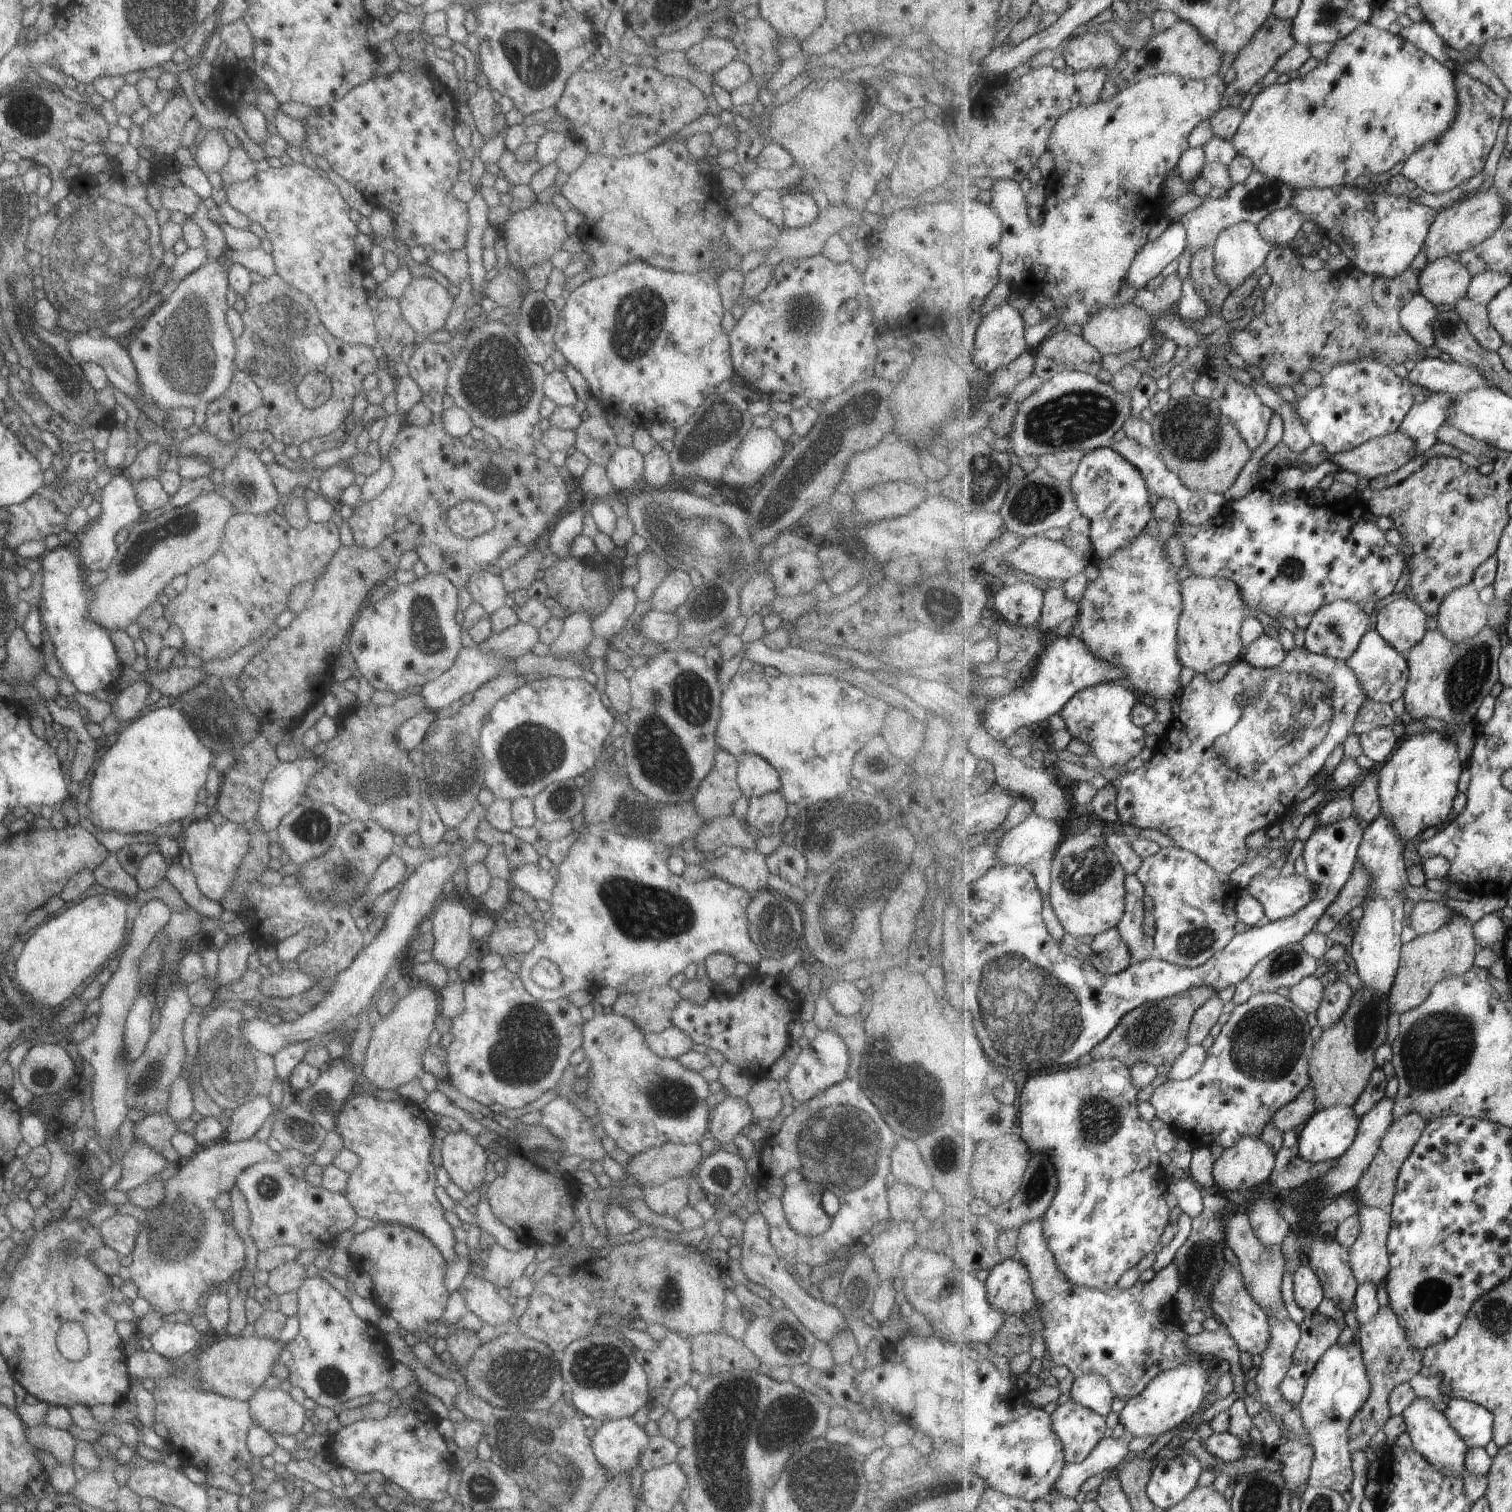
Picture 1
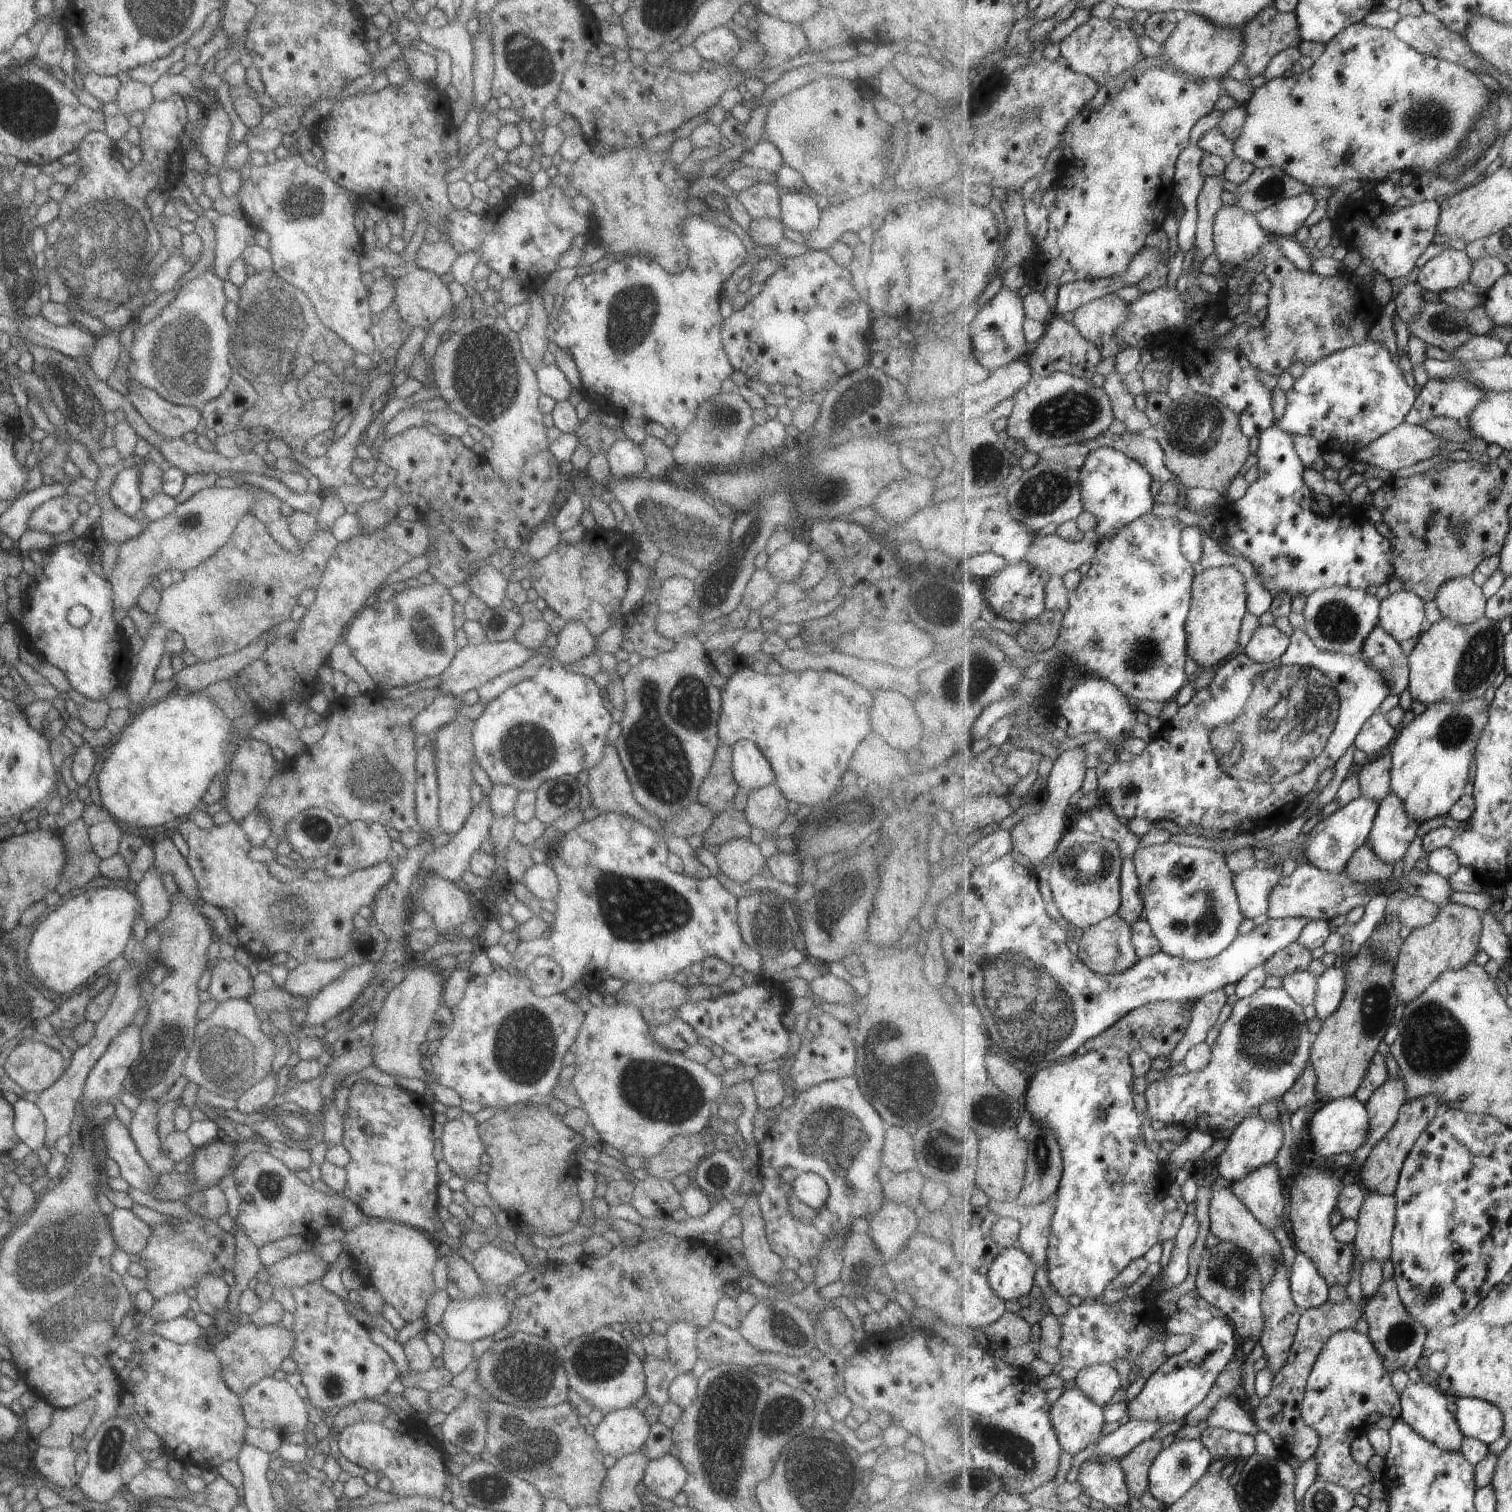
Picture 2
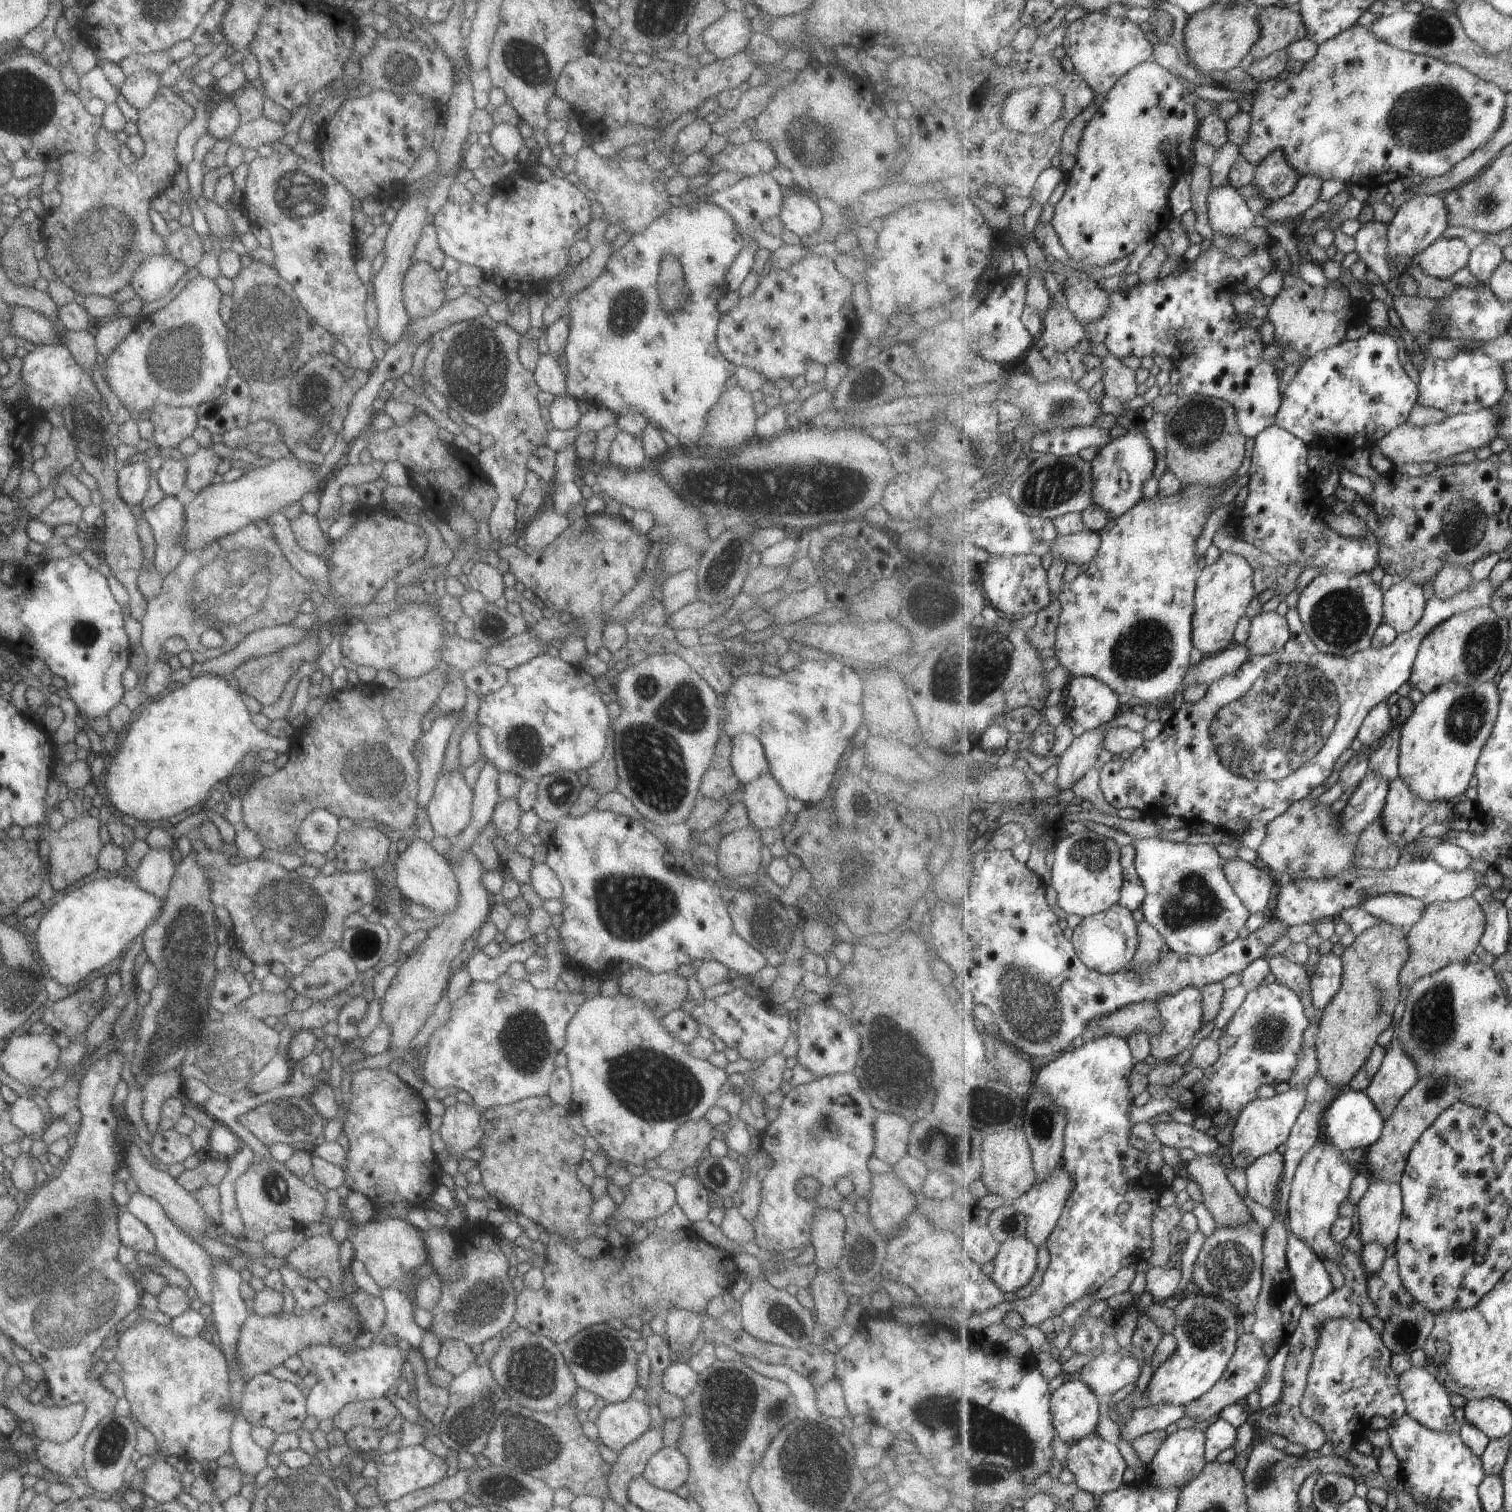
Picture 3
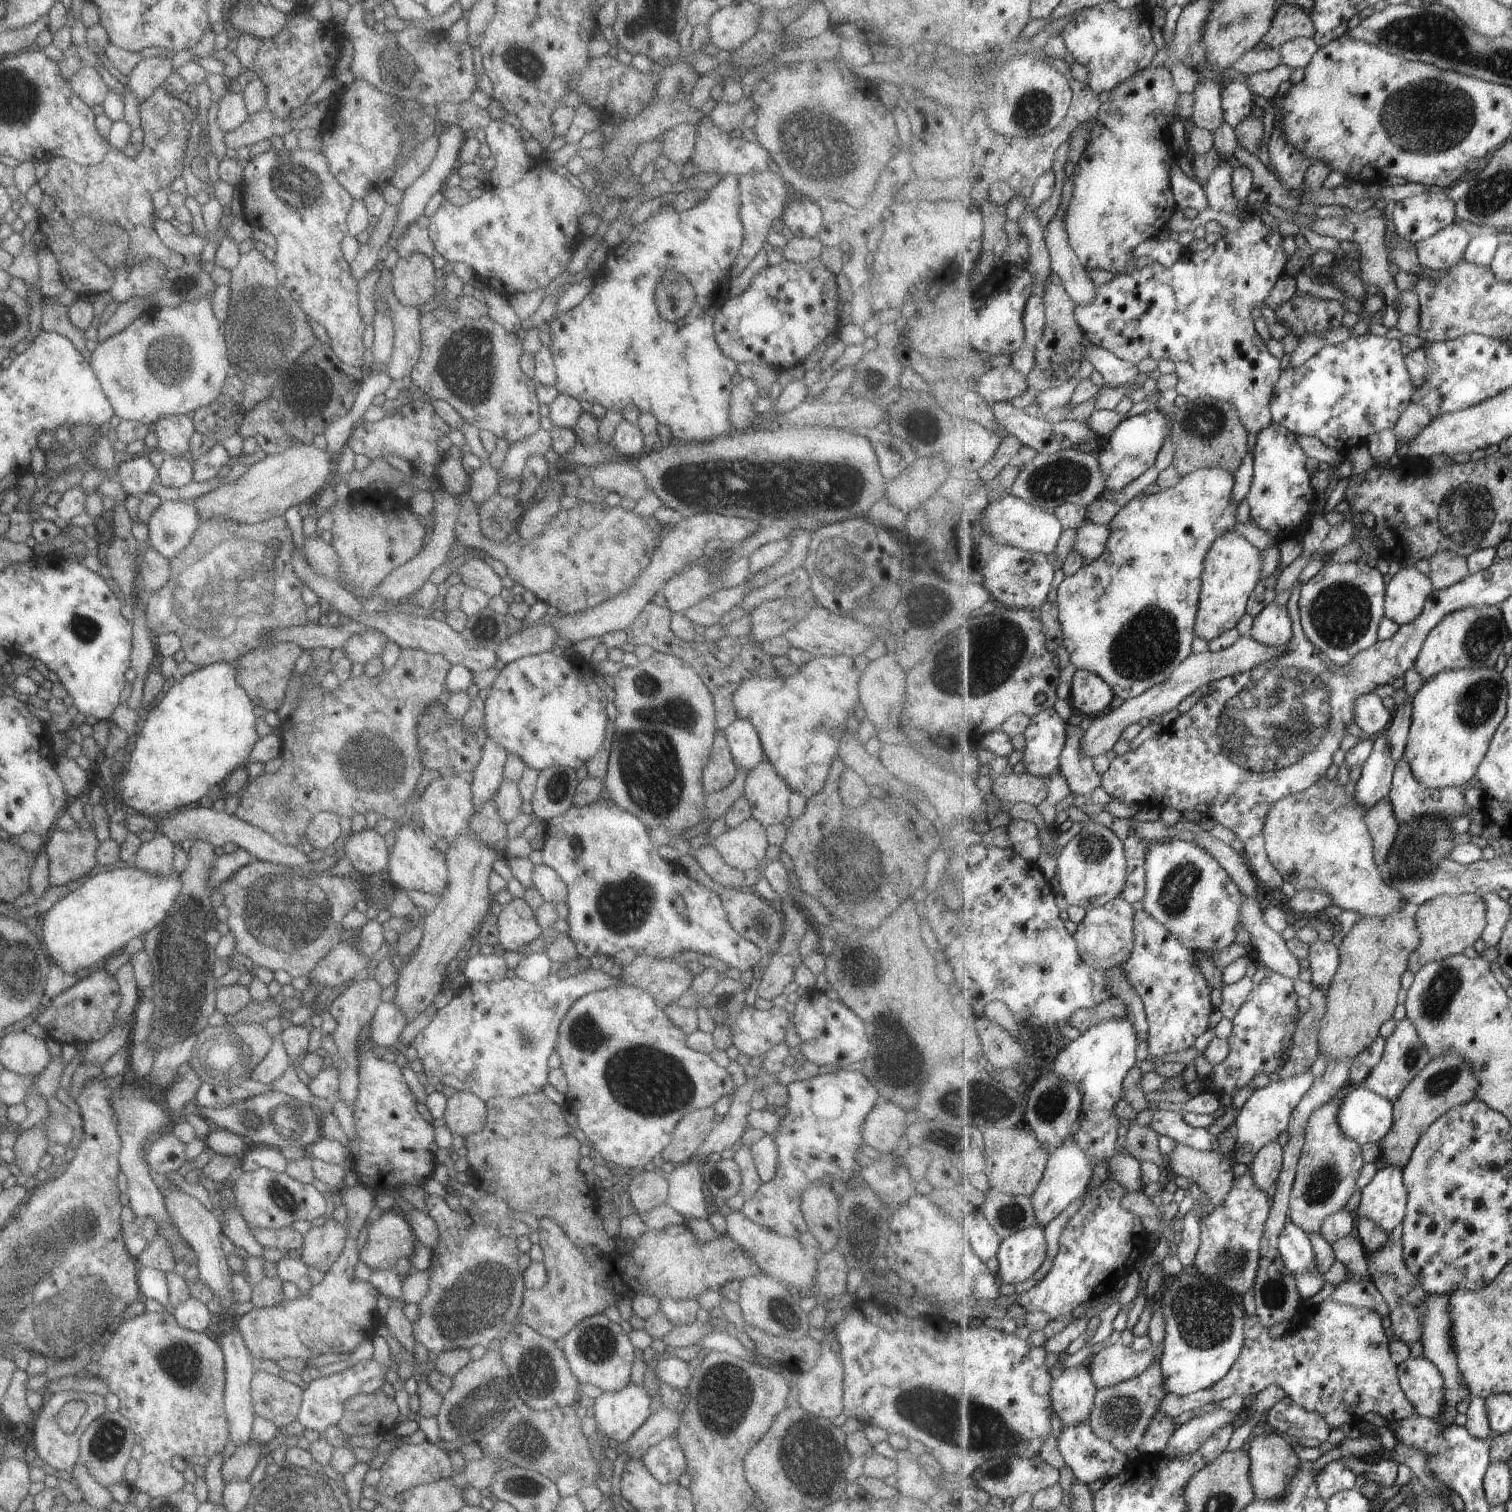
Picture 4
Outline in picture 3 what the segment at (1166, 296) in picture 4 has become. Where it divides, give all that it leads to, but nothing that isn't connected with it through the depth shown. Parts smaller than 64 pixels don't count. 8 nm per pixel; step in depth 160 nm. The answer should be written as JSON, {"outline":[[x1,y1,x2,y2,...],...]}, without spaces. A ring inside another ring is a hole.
{"outline":[[1269,243,1255,245,1255,252,1249,252,1249,256,1233,259,1211,246,1207,251,1201,252,1187,268,1179,266,1165,278,1155,282,1127,282,1122,290,1112,293,1112,306,1107,310,1107,314,1097,322,1087,324,1088,338,1095,344,1105,345,1110,354,1119,359,1127,356,1161,356,1169,360,1173,358,1181,374,1181,382,1176,385,1174,393,1179,397,1204,395,1229,402,1236,409,1241,432,1245,437,1255,439,1261,432,1276,425,1284,394,1281,391,1278,370,1273,362,1265,360,1266,345,1263,344,1259,328,1252,328,1243,321,1237,321,1233,296,1251,294,1251,290,1257,290,1259,282,1267,274,1276,270,1277,264,1271,256,1270,246]]}

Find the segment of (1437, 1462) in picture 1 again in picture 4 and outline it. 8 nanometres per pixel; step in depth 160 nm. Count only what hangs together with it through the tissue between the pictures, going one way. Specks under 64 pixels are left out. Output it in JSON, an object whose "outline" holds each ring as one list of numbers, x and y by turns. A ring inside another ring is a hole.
{"outline":[[1424,1355,1417,1358,1409,1356,1405,1362,1401,1362,1398,1369,1400,1386,1404,1389,1409,1400,1412,1401,1413,1406,1415,1406,1416,1414,1438,1421,1445,1412,1445,1382,1440,1369]]}

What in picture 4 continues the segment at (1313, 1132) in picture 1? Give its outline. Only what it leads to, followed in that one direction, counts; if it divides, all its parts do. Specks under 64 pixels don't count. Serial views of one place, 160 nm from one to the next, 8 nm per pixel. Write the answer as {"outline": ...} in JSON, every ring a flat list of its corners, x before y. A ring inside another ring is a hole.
{"outline":[[1361,1085,1343,1097,1339,1123,1345,1136,1365,1144,1380,1144,1395,1124,1394,1103]]}

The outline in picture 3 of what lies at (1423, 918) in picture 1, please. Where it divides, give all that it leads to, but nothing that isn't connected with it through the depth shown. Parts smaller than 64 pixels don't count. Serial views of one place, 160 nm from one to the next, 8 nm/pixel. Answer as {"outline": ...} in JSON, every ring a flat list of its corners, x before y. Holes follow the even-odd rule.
{"outline":[[1394,893,1371,896,1360,905,1381,921,1409,929,1423,918,1426,906,1423,900]]}

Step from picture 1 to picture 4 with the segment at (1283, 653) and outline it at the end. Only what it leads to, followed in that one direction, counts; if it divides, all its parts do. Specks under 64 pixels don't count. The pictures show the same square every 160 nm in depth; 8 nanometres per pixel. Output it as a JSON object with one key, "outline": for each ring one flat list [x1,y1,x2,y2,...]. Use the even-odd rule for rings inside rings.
{"outline":[[1273,601,1255,618,1248,636,1267,646,1283,646,1293,637,1293,618,1288,606]]}

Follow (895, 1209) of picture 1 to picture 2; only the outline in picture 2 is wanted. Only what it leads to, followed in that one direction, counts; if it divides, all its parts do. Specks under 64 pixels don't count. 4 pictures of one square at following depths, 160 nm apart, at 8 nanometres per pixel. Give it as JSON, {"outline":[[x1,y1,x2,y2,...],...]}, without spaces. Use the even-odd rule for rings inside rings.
{"outline":[[916,1169,905,1170,892,1176,889,1181,881,1182,882,1193,886,1200,905,1204,913,1210,920,1202,921,1187,924,1176]]}

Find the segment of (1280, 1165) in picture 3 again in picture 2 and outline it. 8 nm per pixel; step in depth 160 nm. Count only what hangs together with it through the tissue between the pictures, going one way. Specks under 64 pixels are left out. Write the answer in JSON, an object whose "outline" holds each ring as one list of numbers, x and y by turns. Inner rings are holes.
{"outline":[[1268,1164,1249,1173,1247,1178,1232,1183,1232,1191,1269,1230,1282,1226,1285,1220,1285,1182,1280,1168]]}

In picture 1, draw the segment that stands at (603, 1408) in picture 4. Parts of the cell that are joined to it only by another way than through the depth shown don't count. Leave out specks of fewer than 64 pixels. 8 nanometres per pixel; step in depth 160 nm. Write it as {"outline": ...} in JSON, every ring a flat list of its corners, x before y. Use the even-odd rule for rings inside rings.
{"outline":[[631,1417,603,1421,592,1434,593,1457,610,1473,630,1472,638,1466,638,1459,649,1436]]}

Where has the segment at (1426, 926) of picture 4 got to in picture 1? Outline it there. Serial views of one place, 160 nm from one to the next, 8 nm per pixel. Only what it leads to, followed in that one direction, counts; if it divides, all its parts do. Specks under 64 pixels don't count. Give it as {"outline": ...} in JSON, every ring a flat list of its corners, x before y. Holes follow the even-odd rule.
{"outline":[[1454,912,1445,926,1433,934,1417,935,1402,947,1402,960,1395,984,1389,992,1391,1013,1410,1012,1425,1003,1433,988,1445,978,1463,976,1475,965,1477,954,1483,949,1475,936,1475,923,1467,916]]}

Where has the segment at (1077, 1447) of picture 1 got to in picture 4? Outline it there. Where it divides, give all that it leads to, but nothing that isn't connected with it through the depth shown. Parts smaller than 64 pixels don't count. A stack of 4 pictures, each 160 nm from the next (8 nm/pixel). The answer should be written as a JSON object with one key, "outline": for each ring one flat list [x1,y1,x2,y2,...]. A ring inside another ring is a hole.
{"outline":[[1089,1366,1065,1368,1061,1376,1053,1380,1053,1411,1064,1426,1088,1422,1096,1404,1097,1392]]}

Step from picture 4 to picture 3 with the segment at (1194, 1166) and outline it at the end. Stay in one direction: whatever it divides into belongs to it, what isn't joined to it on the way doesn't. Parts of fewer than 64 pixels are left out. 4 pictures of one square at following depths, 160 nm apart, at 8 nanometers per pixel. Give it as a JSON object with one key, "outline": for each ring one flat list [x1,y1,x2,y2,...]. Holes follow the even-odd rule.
{"outline":[[1217,1154,1198,1155,1189,1162,1184,1162,1185,1170,1189,1174,1190,1180,1194,1181,1200,1188,1204,1198,1204,1204,1209,1210,1212,1218,1216,1222,1216,1226,1229,1226,1229,1228,1237,1228,1237,1226,1247,1225,1247,1222,1253,1220,1243,1196,1235,1186,1229,1182,1227,1157,1217,1157]]}

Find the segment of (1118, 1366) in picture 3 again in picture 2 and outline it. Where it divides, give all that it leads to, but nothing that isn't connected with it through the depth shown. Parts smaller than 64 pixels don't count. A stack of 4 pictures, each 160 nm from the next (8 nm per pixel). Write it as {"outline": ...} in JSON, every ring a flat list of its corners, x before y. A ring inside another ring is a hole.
{"outline":[[1091,1365,1077,1372,1075,1384,1089,1398,1104,1407,1119,1392,1121,1376,1112,1366]]}

